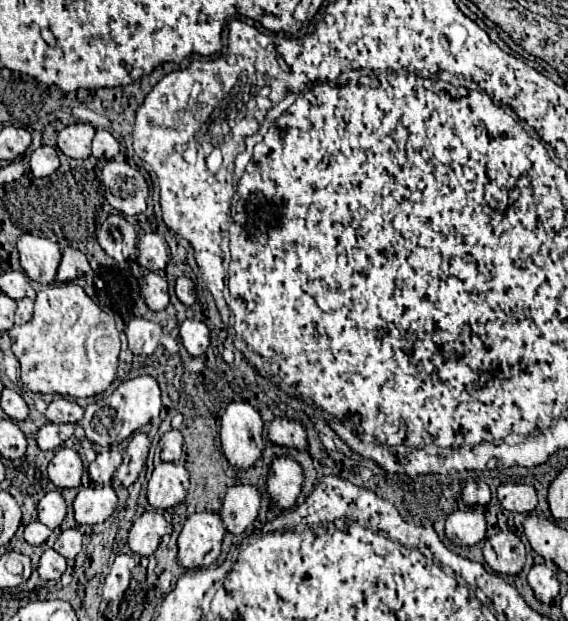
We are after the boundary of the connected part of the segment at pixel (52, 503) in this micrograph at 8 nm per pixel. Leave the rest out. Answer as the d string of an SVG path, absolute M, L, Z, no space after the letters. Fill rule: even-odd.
M61 490L47 492L37 504L37 512L39 512L39 522L49 526L51 530L57 528L67 514L67 502L65 502Z

